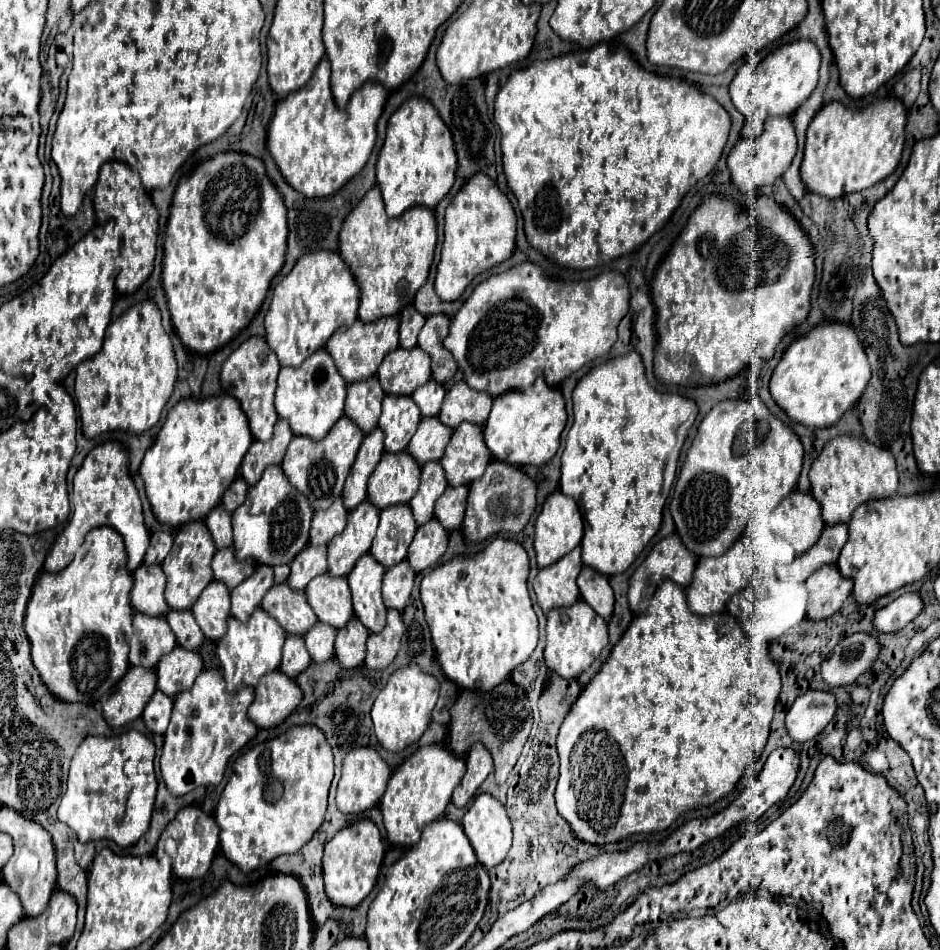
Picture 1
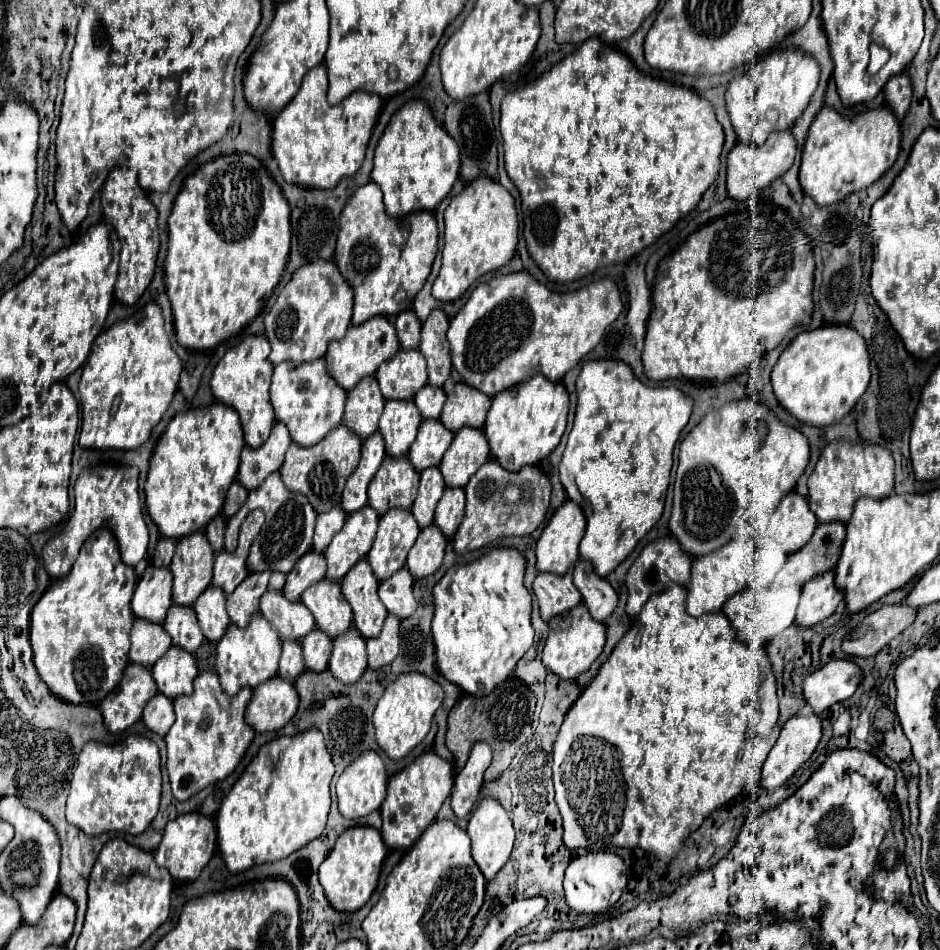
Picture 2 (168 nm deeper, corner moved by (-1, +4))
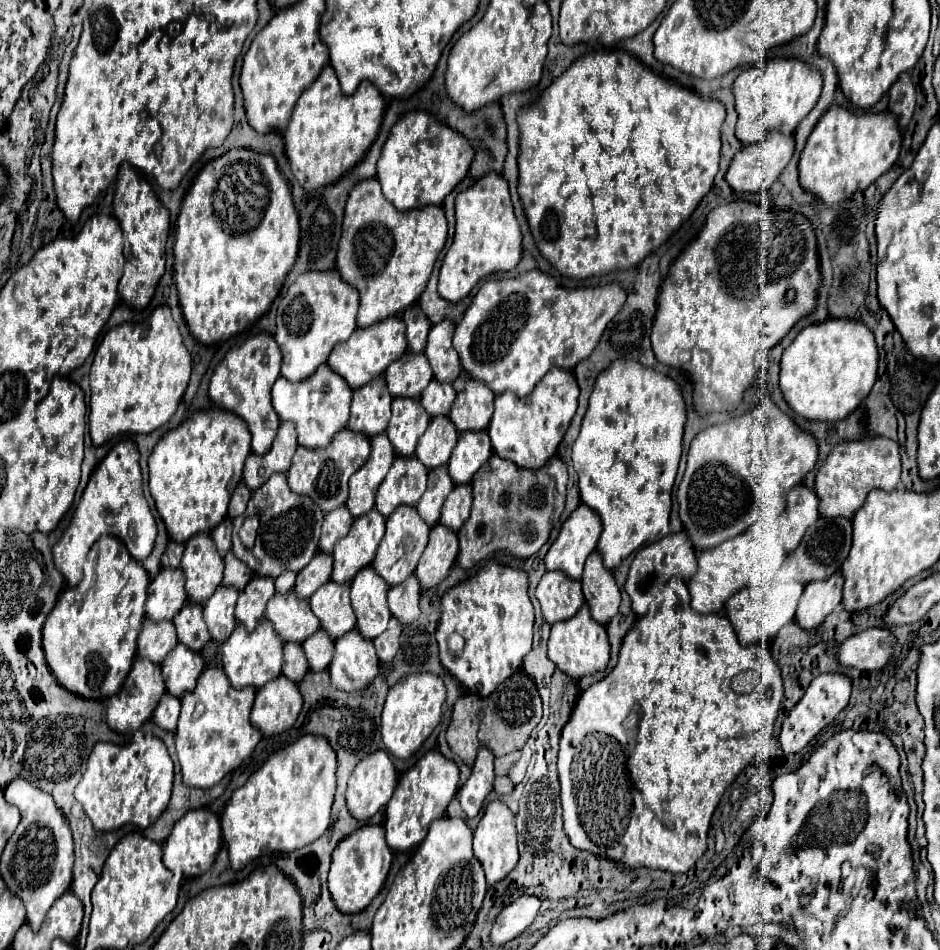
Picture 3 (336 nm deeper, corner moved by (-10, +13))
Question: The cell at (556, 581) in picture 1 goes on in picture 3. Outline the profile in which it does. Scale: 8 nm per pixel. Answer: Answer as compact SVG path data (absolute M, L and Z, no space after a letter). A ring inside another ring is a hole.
M545 572L537 584L535 596L541 604L543 618L549 624L571 618L585 602L581 582L563 572Z

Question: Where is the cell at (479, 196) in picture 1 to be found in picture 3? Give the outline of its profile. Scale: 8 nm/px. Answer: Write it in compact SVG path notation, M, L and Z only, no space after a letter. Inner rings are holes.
M489 172L471 188L459 192L455 198L455 218L455 238L439 272L439 296L453 304L463 300L481 278L515 268L523 252L521 228L513 212L509 184L501 174Z

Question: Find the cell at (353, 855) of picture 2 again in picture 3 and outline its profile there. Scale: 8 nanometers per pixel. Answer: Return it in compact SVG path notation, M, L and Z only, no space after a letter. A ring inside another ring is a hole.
M367 824L339 842L339 846L331 856L329 892L343 914L355 914L369 906L369 902L383 888L383 882L391 866L391 858L393 858L393 850L385 842L383 826L377 824Z

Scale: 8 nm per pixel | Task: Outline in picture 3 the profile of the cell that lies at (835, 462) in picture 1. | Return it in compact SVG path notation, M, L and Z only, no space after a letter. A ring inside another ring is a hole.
M877 436L877 438L863 438L853 442L839 442L823 466L817 470L815 478L815 494L819 498L819 514L825 518L845 516L853 518L853 514L863 506L867 494L875 488L893 492L901 478L901 456L897 442Z

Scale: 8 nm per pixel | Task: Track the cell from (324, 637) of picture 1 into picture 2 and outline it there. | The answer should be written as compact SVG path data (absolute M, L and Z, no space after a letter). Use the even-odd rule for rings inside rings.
M314 629L310 635L306 635L302 641L302 655L304 655L304 665L310 671L326 671L328 659L332 653L332 639L324 633Z

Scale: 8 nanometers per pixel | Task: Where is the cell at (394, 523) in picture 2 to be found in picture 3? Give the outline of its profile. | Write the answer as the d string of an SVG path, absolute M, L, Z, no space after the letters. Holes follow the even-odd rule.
M399 506L395 512L387 518L387 532L377 548L377 556L373 560L375 572L389 584L401 584L407 576L415 572L415 566L419 562L419 556L423 554L427 546L427 536L429 536L429 526L427 522L419 516L419 512L413 506Z

